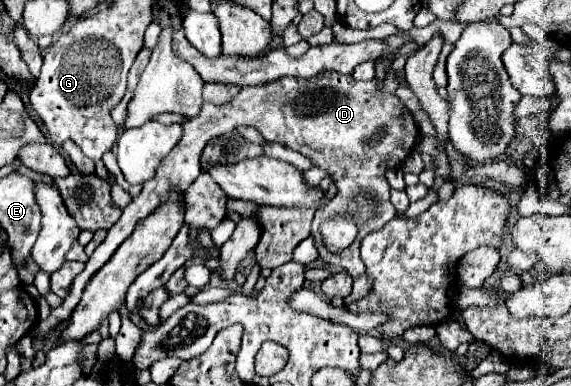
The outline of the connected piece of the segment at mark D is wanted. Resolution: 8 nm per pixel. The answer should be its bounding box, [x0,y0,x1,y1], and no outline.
[37,71,419,338]

